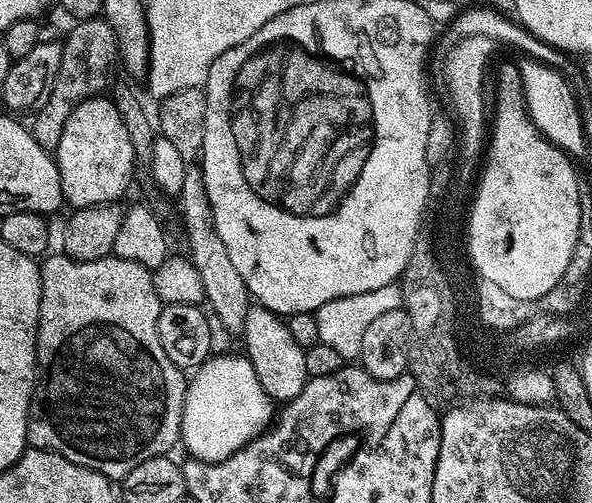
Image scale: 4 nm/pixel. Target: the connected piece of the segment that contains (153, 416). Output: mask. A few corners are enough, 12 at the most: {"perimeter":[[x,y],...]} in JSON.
{"perimeter":[[42,260],[28,444],[122,481],[181,439],[152,272]]}

